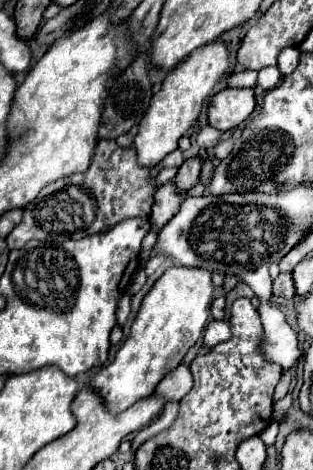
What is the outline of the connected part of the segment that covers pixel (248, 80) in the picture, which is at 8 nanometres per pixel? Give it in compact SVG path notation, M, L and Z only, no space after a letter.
M256 71L232 73L226 81L228 81L228 87L254 87L256 85Z

